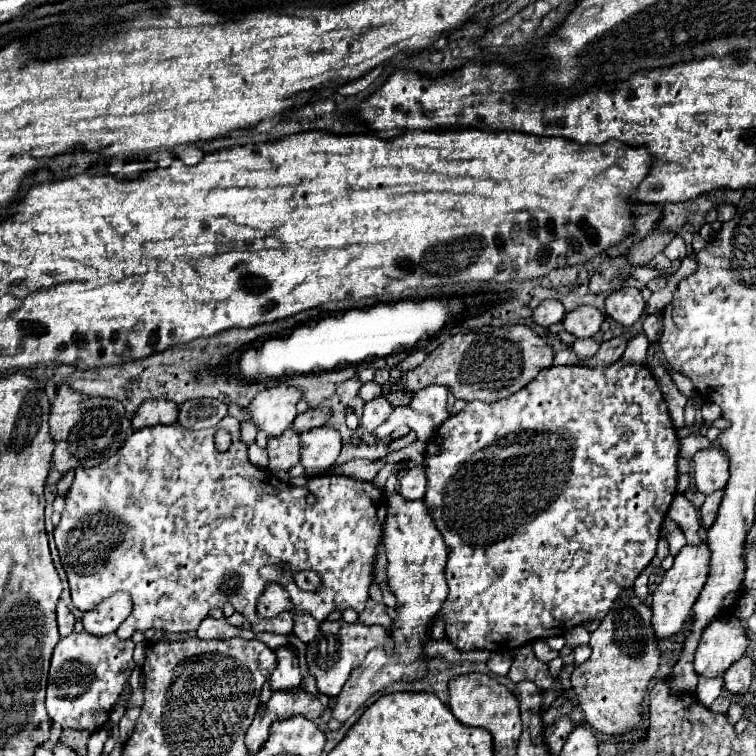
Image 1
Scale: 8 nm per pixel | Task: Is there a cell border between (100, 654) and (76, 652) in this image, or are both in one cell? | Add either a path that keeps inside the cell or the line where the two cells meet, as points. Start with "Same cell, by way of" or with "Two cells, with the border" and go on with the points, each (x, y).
Same cell, by way of (88, 653)

